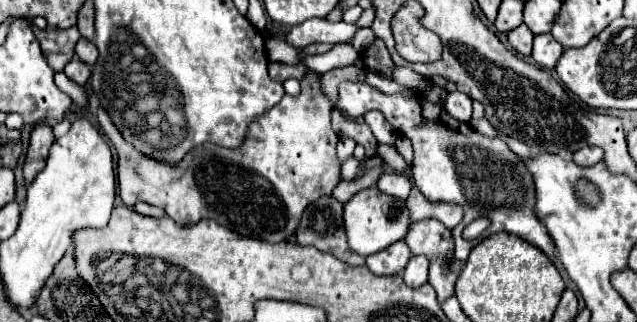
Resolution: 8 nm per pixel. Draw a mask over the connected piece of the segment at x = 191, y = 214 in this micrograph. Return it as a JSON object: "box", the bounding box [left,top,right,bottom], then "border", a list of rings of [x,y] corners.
{"box":[98,71,342,241],"border":[[[308,71],[308,77],[302,81],[302,93],[298,97],[284,95],[284,99],[274,105],[268,113],[256,117],[248,125],[246,139],[236,149],[226,149],[214,143],[196,145],[190,153],[184,155],[184,161],[164,163],[152,157],[142,155],[124,141],[118,127],[112,123],[110,115],[104,107],[98,107],[98,123],[102,133],[112,141],[118,153],[118,187],[120,199],[124,205],[134,207],[138,201],[162,207],[168,217],[172,217],[178,225],[196,225],[204,217],[216,219],[220,225],[248,237],[264,239],[264,241],[286,241],[294,235],[304,209],[316,201],[316,197],[330,195],[332,189],[342,181],[340,175],[340,159],[336,155],[338,135],[332,131],[330,115],[332,103],[324,97],[318,81],[318,73]]]}

